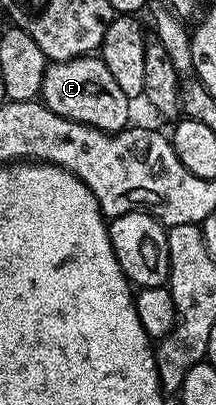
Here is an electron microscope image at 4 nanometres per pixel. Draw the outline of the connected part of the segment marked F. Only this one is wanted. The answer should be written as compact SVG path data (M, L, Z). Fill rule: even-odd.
M99 57L50 62L45 68L45 76L41 81L39 99L55 113L100 131L110 133L124 131L130 122L130 100L123 93L123 89L119 89L115 77L111 77L107 65Z

